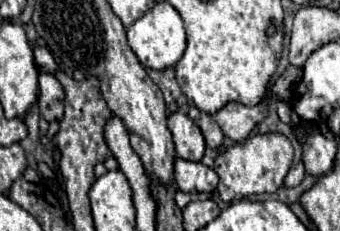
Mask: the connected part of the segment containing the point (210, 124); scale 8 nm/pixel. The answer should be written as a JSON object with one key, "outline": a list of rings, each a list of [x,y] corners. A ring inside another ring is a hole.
{"outline":[[[190,102],[188,106],[190,106],[188,116],[190,116],[190,118],[198,124],[198,128],[202,130],[202,134],[204,134],[204,138],[206,138],[206,146],[208,146],[208,148],[218,148],[218,146],[222,144],[222,140],[224,140],[224,134],[222,134],[222,130],[220,130],[220,126],[216,124],[216,120],[214,120],[210,114],[200,112],[192,102]]]}

